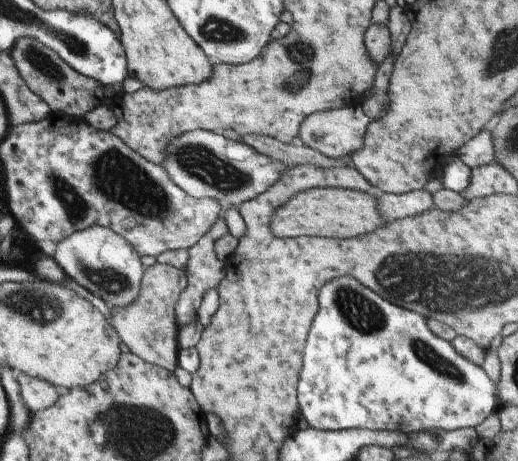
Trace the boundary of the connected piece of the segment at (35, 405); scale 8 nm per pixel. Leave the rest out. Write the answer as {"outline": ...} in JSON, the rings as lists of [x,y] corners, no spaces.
{"outline":[[[21,372],[16,380],[21,386],[23,404],[29,408],[31,413],[43,411],[59,400],[57,386],[53,386],[51,382],[43,380],[43,378],[27,376],[25,372]]]}

